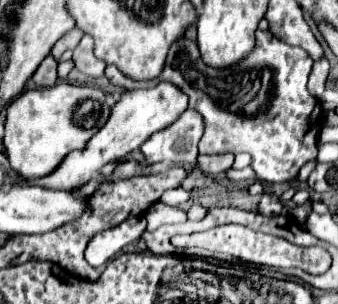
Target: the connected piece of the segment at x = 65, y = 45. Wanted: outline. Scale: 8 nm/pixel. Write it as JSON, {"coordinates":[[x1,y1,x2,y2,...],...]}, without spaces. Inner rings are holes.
{"coordinates":[[73,28,63,38,56,42,54,47,52,47,50,54,54,56,56,60,59,60,65,51,74,50,76,46,78,46,78,42,80,42,80,38,82,38,82,36,84,36,84,32,82,30]]}

